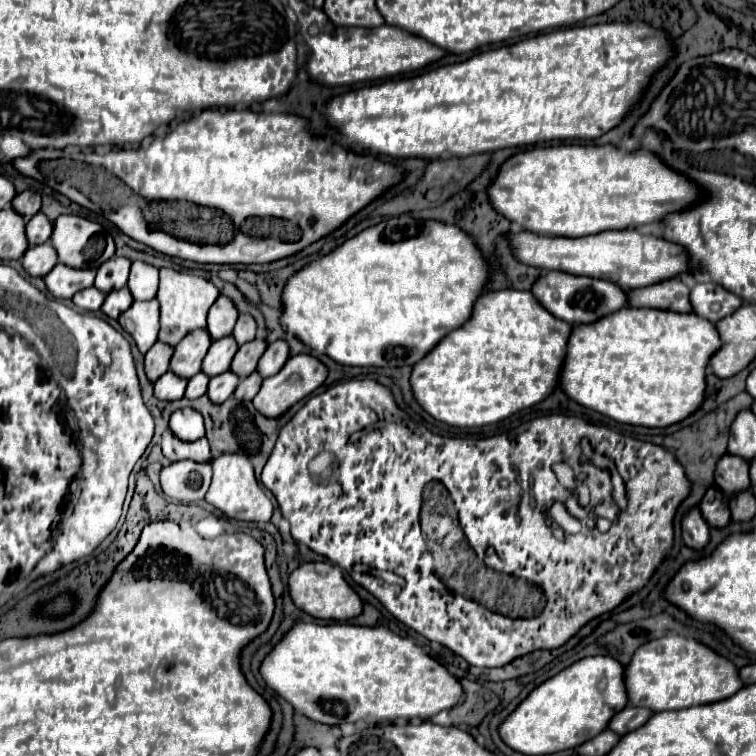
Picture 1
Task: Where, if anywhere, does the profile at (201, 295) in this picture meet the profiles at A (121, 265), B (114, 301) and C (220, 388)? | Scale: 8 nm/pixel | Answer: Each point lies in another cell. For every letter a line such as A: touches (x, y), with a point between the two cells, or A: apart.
A: apart
B: apart
C: apart

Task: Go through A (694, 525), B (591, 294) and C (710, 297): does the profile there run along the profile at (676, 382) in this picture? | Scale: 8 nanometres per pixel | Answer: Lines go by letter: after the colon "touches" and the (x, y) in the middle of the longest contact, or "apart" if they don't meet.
A: apart
B: touches (602, 318)
C: touches (704, 317)

